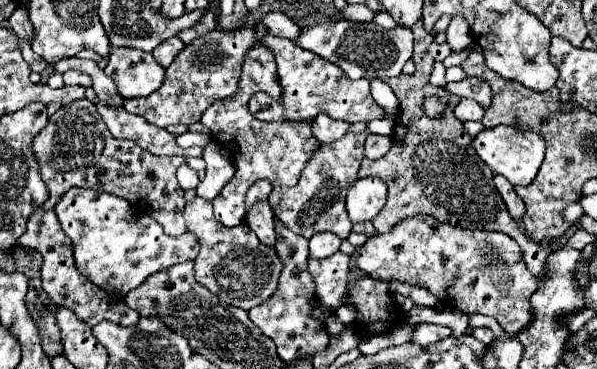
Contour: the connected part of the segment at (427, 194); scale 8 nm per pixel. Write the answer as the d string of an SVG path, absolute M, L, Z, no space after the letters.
M417 20L411 30L415 36L413 60L417 64L417 70L413 75L400 74L386 80L399 98L399 114L393 128L393 146L381 160L363 160L359 170L359 178L379 176L389 188L385 210L373 220L373 226L379 234L385 234L407 216L427 214L443 224L453 224L455 228L505 232L519 244L527 268L539 278L545 266L545 258L551 250L543 248L541 244L529 242L519 224L509 216L507 210L503 210L503 200L493 186L493 172L485 166L485 162L475 158L473 148L469 148L471 136L463 130L463 124L455 118L454 112L449 112L451 104L441 118L429 118L425 114L423 102L427 98L435 96L437 100L445 102L449 94L443 88L429 84L431 66L435 62L429 54L429 44L435 40L435 36L423 28L423 20Z

